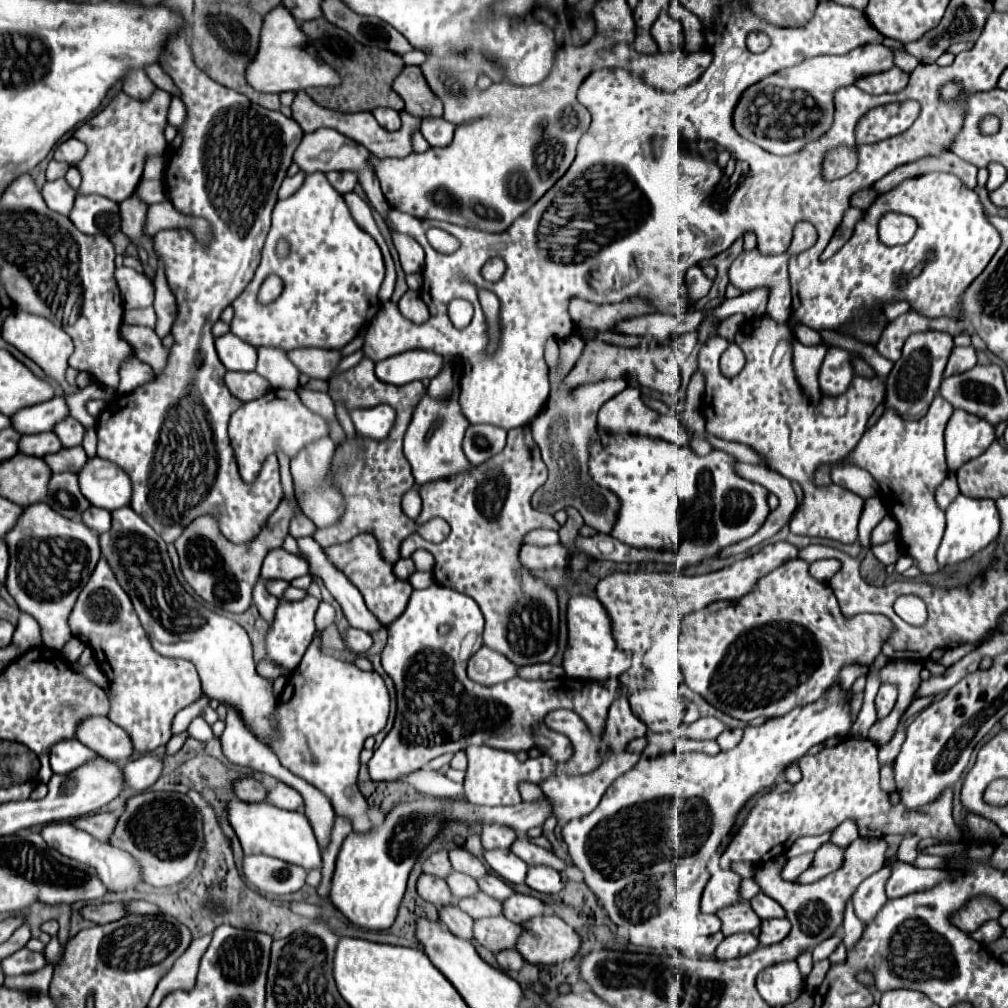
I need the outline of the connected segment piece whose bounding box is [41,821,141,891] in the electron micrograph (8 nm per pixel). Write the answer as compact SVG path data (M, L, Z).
M69 821L45 825L41 829L41 837L45 839L47 845L51 845L53 849L57 849L65 857L71 857L71 859L75 859L79 863L85 863L85 865L95 867L97 873L99 873L99 879L109 887L109 891L125 891L125 889L129 889L129 887L133 887L135 883L141 881L139 867L135 865L135 859L127 851L115 849L113 845L109 845L105 841L93 839L89 833L85 833L85 831L75 829L73 825L69 825Z

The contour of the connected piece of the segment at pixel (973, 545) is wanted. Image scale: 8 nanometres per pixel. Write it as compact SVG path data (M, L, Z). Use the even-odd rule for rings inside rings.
M957 495L955 501L951 501L951 505L945 509L945 517L947 517L947 527L945 527L945 535L937 551L937 561L941 567L955 565L955 563L969 559L977 551L987 547L991 541L995 541L999 533L999 513L995 509L995 503L987 499L973 499L973 497Z

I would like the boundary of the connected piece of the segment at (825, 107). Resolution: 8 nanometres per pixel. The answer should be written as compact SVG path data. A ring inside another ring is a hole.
M863 45L847 55L835 57L835 55L819 55L801 61L795 67L781 69L759 83L747 87L747 91L739 97L735 111L733 111L733 127L735 131L745 137L747 141L759 145L763 151L773 155L791 155L797 153L803 145L809 141L819 139L833 121L833 103L831 95L835 89L851 85L857 77L869 75L869 73L881 73L893 67L893 53L885 45ZM759 89L781 89L781 95L777 95L779 101L775 101L771 95L769 99L759 107ZM787 89L793 89L793 97L785 97Z

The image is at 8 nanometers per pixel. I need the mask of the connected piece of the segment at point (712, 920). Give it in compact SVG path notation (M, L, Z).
M699 915L699 933L713 935L721 929L721 921L715 915Z

